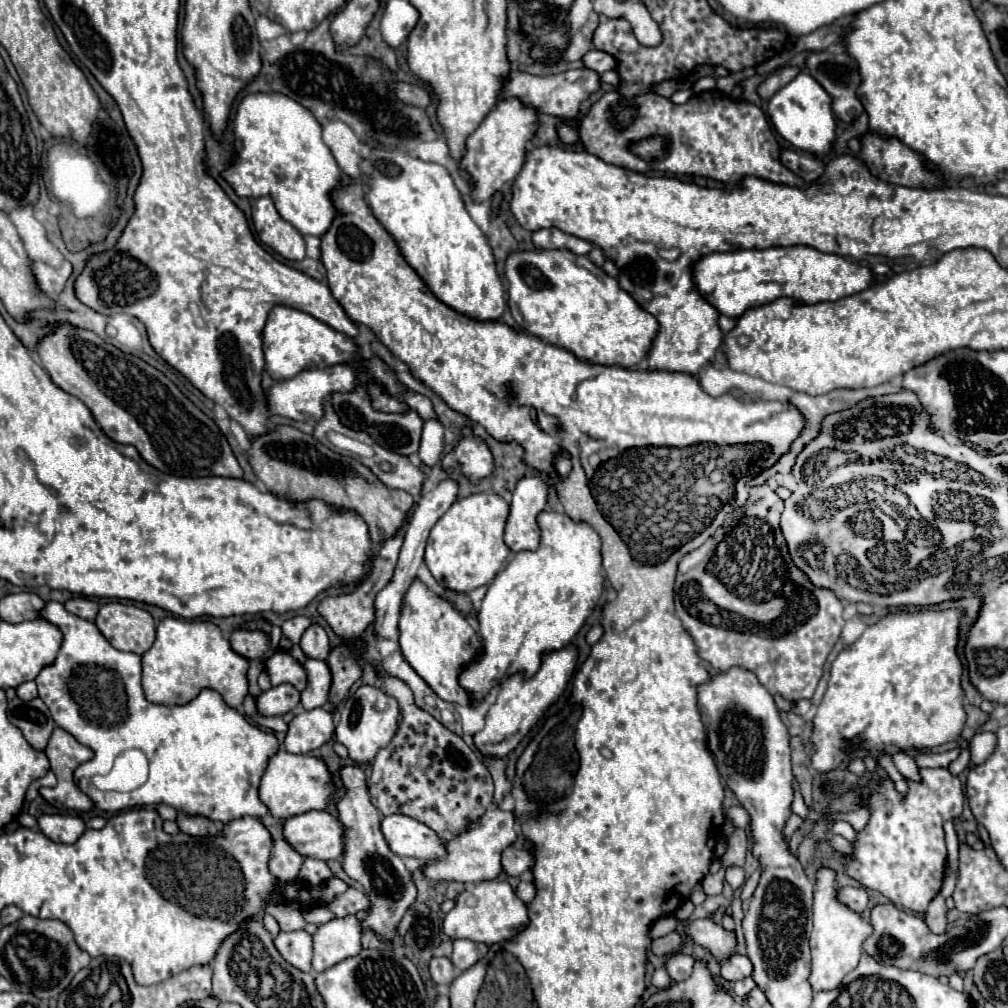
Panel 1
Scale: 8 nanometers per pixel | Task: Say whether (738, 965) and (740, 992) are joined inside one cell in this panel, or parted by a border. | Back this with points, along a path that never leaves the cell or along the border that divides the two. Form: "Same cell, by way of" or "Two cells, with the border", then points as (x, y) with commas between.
Two cells, with the border (731, 984), (734, 984), (739, 980), (744, 980), (745, 978), (751, 977)

